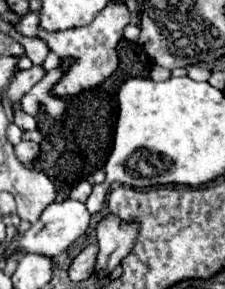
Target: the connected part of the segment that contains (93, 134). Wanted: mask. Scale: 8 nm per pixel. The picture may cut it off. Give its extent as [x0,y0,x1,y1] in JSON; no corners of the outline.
[32,41,150,199]

